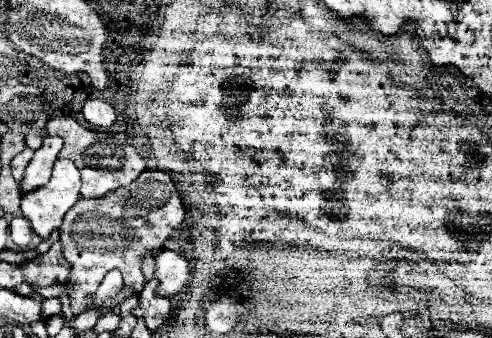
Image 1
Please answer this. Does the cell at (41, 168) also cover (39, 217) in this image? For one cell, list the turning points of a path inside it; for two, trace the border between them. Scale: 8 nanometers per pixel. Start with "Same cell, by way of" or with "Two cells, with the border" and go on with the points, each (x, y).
Two cells, with the border (22, 194), (28, 193), (29, 191), (35, 190), (36, 188), (40, 188), (40, 186), (45, 186), (52, 177), (54, 162), (59, 157)

